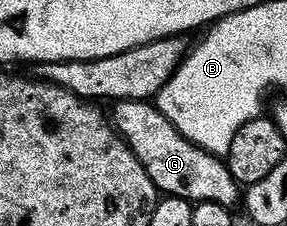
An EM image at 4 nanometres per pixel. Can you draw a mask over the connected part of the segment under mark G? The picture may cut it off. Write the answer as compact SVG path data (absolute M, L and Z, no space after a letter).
M120 99L111 107L114 108L109 108L108 118L114 124L114 130L126 142L128 149L132 149L136 161L144 165L144 173L152 177L155 187L163 196L175 195L188 200L191 205L204 201L216 201L216 205L228 208L233 208L239 202L240 185L226 168L225 162L183 137L176 129L176 125L172 125L172 121L168 121L168 117L164 117L164 113L160 113L153 102L145 99Z

